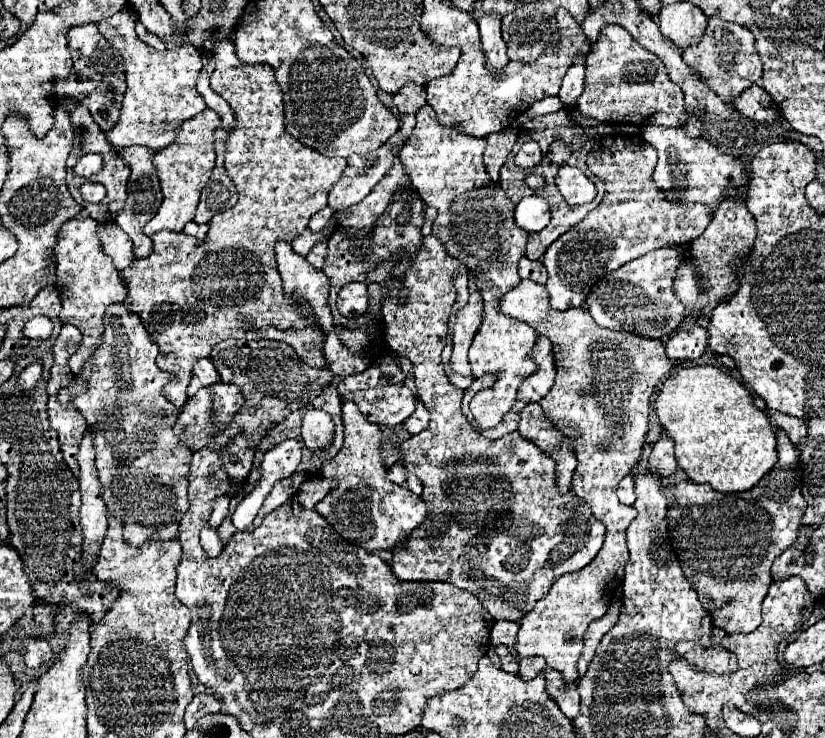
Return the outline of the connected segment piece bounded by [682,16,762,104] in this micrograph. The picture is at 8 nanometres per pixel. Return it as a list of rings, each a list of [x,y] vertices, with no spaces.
[[[718,16],[708,18],[708,26],[702,40],[698,44],[688,46],[682,52],[682,58],[708,82],[712,90],[718,92],[718,96],[726,104],[730,104],[730,100],[742,90],[756,84],[762,76],[762,62],[758,58],[758,52],[754,50],[754,36],[750,34],[750,30],[732,22],[724,22]]]

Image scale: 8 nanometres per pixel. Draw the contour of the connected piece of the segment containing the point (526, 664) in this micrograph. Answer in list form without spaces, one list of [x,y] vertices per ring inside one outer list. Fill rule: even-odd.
[[[520,658],[520,668],[518,668],[518,676],[532,680],[536,678],[536,674],[544,668],[546,660],[544,658]]]

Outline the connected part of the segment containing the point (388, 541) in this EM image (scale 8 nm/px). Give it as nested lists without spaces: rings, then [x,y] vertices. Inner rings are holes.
[[[350,400],[342,402],[342,424],[344,424],[344,444],[340,452],[322,462],[320,476],[336,482],[330,494],[314,506],[314,510],[324,516],[332,528],[350,544],[372,550],[392,550],[394,544],[402,544],[414,526],[422,522],[426,514],[426,504],[420,496],[410,494],[402,486],[386,480],[386,468],[380,458],[380,428],[368,422],[358,406]]]

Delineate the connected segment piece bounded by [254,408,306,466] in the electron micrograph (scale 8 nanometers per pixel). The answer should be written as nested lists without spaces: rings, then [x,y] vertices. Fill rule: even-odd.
[[[306,408],[302,410],[294,410],[286,416],[286,420],[282,420],[280,424],[276,424],[262,440],[260,440],[260,446],[256,448],[256,456],[254,456],[254,466],[260,464],[260,458],[266,450],[270,450],[272,446],[280,444],[282,440],[288,440],[288,438],[296,438],[298,442],[302,442],[302,434],[300,434],[300,420],[304,416]]]

